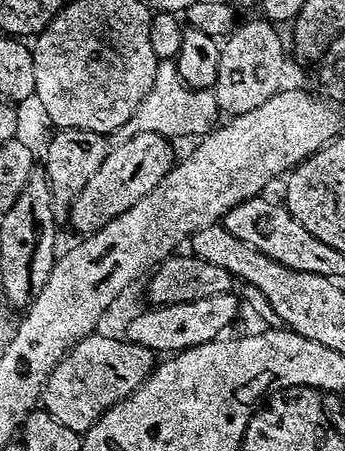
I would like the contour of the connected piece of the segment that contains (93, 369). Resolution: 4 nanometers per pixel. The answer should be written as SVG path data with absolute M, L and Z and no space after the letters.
M92 333L86 335L80 343L75 344L63 359L47 375L47 381L43 384L41 396L42 410L48 413L65 429L85 433L99 418L105 414L115 403L120 403L125 397L129 397L151 374L152 367L157 362L156 352L146 348L145 345L128 342L126 338L114 339L111 335L99 335Z

